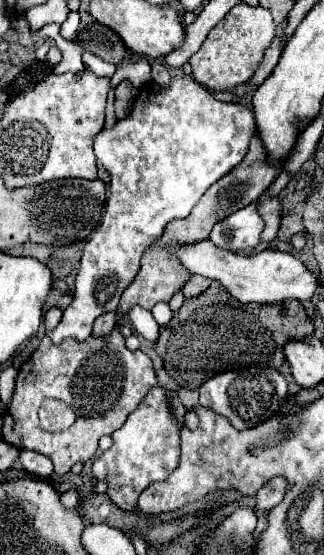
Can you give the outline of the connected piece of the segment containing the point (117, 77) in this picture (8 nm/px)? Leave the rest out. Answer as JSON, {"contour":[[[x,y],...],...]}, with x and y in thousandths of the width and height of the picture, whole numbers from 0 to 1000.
{"contour":[[[426,108],[398,117],[364,119],[358,132],[343,141],[340,157],[355,160],[383,142],[404,144],[407,153],[435,160],[469,146],[466,119],[457,112]]]}

